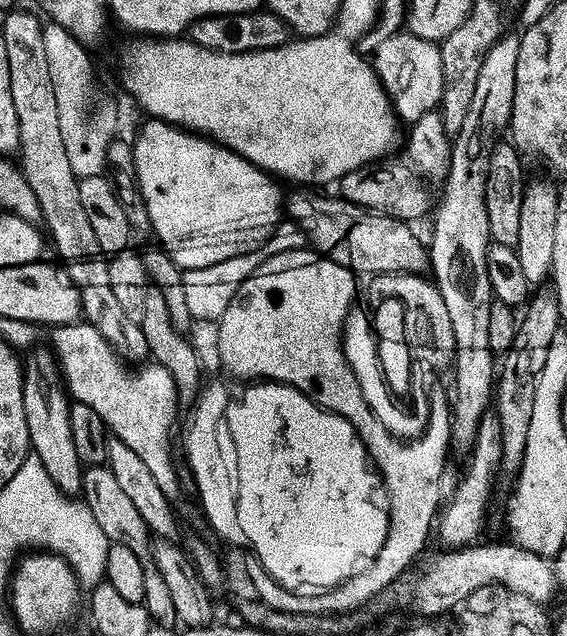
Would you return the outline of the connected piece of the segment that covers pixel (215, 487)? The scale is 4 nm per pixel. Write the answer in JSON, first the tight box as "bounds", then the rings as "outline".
{"bounds":[185,382,250,550],"outline":[[[213,382],[202,387],[190,415],[191,422],[185,440],[187,460],[193,467],[197,479],[197,496],[209,524],[229,544],[238,544],[243,550],[249,548],[250,536],[239,526],[237,517],[237,486],[231,479],[237,475],[238,459],[226,420],[226,406],[229,401],[224,388]]]}

